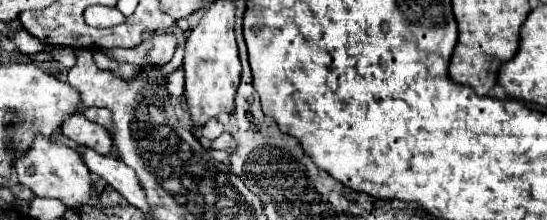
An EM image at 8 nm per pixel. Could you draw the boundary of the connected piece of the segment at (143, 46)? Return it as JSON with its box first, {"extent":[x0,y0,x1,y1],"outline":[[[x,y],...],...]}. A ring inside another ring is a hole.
{"extent":[100,32,178,66],"outline":[[[164,32],[164,34],[152,34],[144,42],[140,42],[134,48],[100,48],[102,54],[106,54],[110,60],[114,58],[130,58],[132,64],[144,66],[144,64],[166,64],[170,62],[174,48],[178,40],[174,34]]]}

